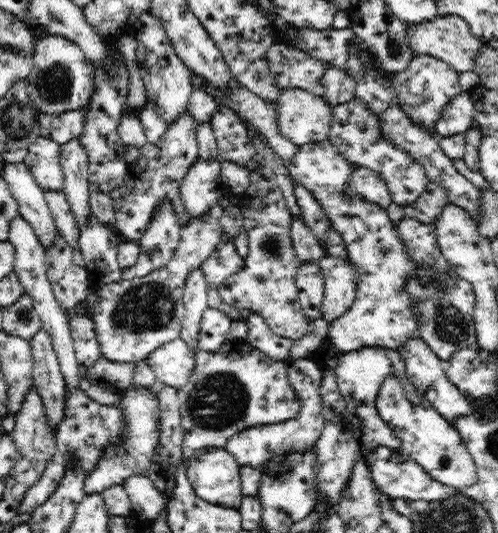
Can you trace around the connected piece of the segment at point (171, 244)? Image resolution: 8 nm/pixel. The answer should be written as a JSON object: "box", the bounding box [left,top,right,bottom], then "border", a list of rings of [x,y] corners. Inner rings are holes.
{"box":[121,199,182,279],"border":[[[162,199],[154,213],[150,215],[150,221],[142,237],[136,241],[141,252],[136,265],[123,270],[121,279],[135,279],[146,277],[166,266],[166,263],[174,257],[180,244],[182,225],[179,224],[177,213],[169,199]]]}

